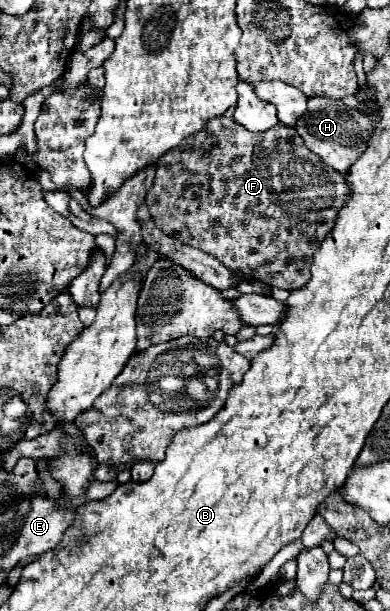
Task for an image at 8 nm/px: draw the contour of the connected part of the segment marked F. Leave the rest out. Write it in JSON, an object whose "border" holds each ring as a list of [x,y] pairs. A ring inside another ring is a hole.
{"border":[[[214,117],[204,129],[200,129],[200,133],[194,133],[192,137],[188,137],[188,141],[184,141],[184,145],[178,145],[176,149],[170,149],[168,153],[164,153],[164,157],[160,157],[158,163],[162,163],[164,167],[158,167],[154,185],[148,189],[148,195],[146,195],[146,205],[148,205],[150,215],[152,215],[158,229],[162,229],[168,237],[178,239],[180,243],[188,243],[188,245],[194,245],[196,249],[204,249],[206,253],[212,253],[214,257],[218,257],[222,261],[222,265],[236,269],[236,273],[240,273],[248,281],[256,279],[264,285],[282,287],[282,289],[288,289],[288,291],[302,289],[306,285],[306,281],[310,277],[312,255],[318,249],[318,243],[330,233],[330,227],[334,227],[336,215],[344,207],[346,197],[348,197],[348,187],[350,187],[348,181],[346,181],[346,175],[334,171],[320,157],[316,157],[316,153],[310,153],[310,149],[304,145],[304,139],[296,133],[294,127],[276,125],[268,131],[252,133],[252,131],[244,129],[240,123],[226,119],[226,117]],[[318,211],[330,211],[330,213],[328,213],[328,217],[318,219]]]}

